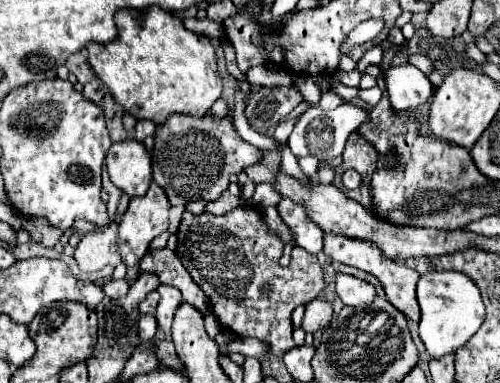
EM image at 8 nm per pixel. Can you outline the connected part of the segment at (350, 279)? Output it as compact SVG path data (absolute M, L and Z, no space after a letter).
M337 273L335 283L337 283L337 295L345 305L365 305L371 303L375 297L375 287L353 275Z

